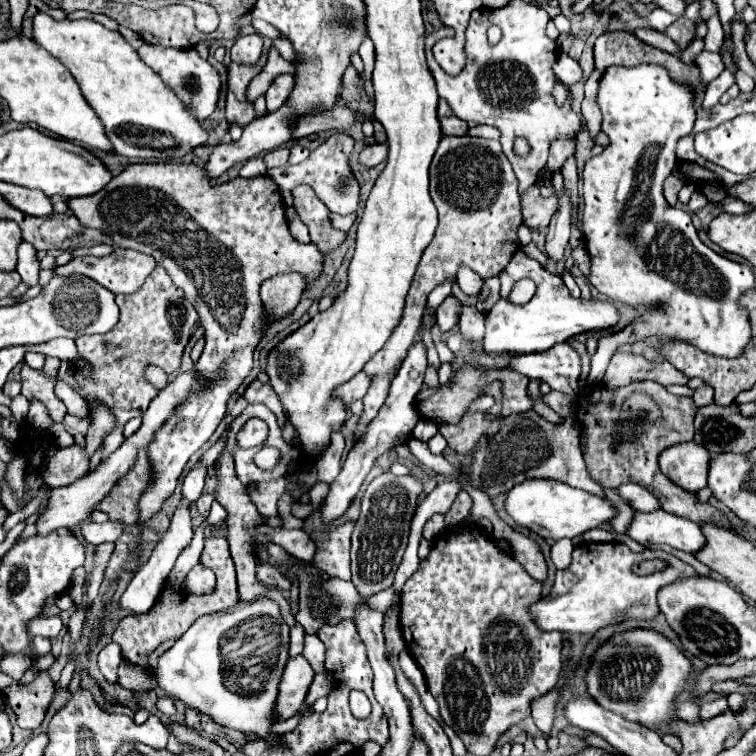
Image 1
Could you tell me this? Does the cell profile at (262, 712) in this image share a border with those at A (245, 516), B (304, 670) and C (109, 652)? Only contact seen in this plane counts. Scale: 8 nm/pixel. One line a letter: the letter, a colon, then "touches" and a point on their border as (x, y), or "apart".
A: touches (274, 601)
B: touches (278, 689)
C: touches (117, 670)

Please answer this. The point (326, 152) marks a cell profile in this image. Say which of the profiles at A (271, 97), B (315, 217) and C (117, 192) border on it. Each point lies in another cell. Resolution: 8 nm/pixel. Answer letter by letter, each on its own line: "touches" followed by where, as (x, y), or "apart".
A: apart
B: touches (315, 194)
C: touches (274, 181)

